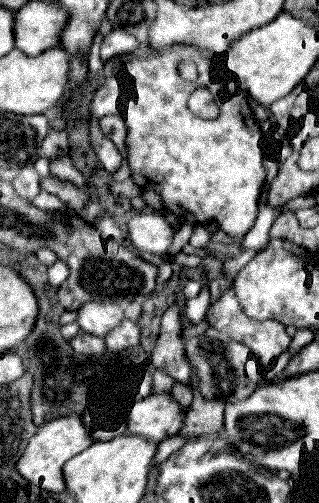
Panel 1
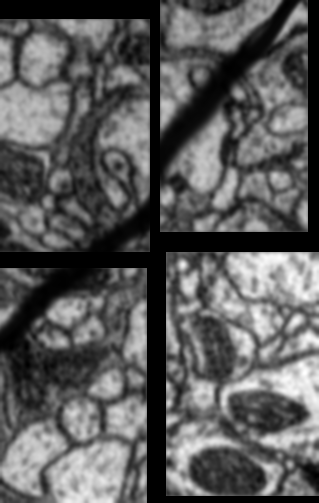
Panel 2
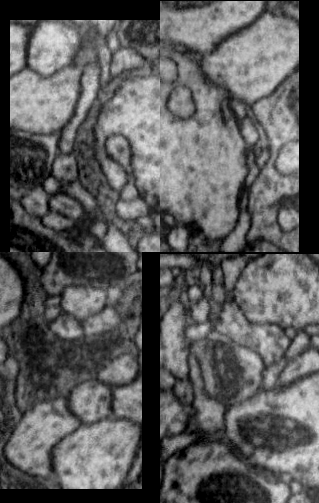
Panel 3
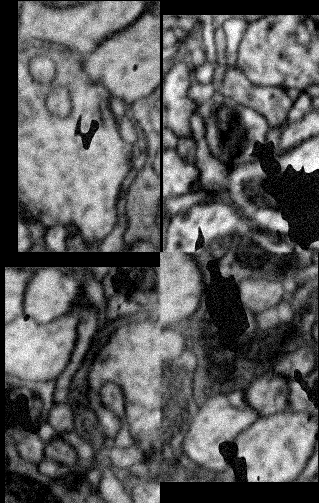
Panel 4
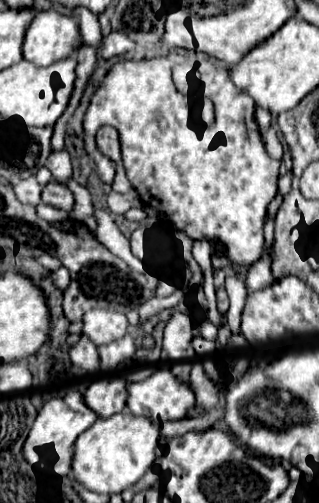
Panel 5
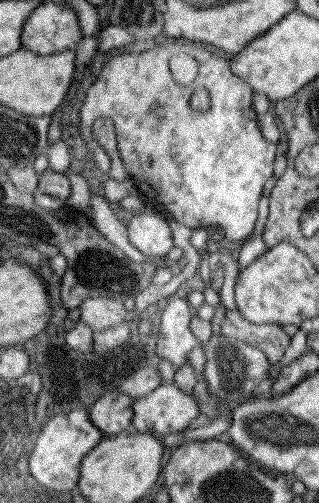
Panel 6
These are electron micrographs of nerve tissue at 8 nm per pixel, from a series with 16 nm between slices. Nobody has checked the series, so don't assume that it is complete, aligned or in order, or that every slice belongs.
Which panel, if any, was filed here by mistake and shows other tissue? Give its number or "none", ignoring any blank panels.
none

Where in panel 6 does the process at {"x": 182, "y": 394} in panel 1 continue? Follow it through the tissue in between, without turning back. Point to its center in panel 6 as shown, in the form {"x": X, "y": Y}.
{"x": 186, "y": 378}

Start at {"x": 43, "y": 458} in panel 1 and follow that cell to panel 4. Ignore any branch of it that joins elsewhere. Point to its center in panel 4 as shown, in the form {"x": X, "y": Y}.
{"x": 210, "y": 442}

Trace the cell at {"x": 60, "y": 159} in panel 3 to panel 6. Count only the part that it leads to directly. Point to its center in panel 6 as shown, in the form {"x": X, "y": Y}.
{"x": 58, "y": 155}

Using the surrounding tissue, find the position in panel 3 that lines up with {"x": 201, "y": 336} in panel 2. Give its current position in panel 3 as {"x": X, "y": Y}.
{"x": 208, "y": 359}

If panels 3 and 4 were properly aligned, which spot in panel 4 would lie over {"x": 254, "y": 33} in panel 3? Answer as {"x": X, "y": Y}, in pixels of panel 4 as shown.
{"x": 132, "y": 33}

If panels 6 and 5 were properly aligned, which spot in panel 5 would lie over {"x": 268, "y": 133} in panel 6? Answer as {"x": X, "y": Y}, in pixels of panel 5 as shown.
{"x": 271, "y": 148}

